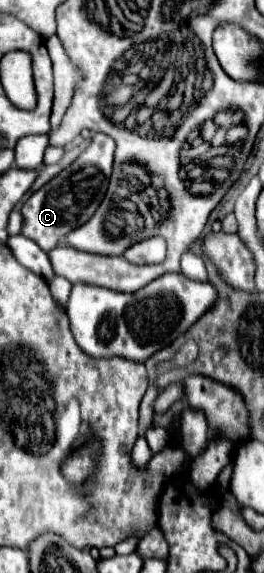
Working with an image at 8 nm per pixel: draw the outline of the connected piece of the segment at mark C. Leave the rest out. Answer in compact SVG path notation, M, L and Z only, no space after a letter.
M95 133L91 137L89 147L67 169L63 169L55 179L51 179L47 185L35 191L23 203L23 209L21 209L25 217L23 235L35 241L41 249L51 251L53 247L61 245L67 233L71 233L73 229L81 227L87 219L91 219L91 215L97 211L99 203L103 201L109 185L113 151L115 151L115 141L105 133Z

